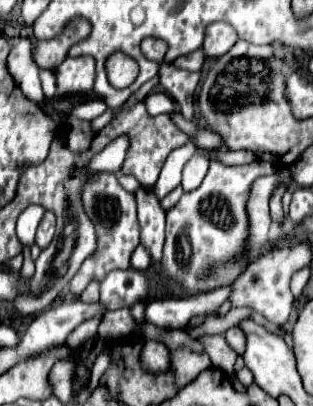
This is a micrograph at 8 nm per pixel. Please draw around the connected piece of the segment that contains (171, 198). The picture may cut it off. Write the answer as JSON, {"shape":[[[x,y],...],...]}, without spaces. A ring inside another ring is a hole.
{"shape":[[[176,187],[172,193],[168,193],[164,199],[160,199],[160,205],[162,205],[162,209],[164,211],[170,211],[176,203],[178,203],[178,199],[180,199],[180,195],[182,195],[184,191],[182,191],[182,187]]]}

